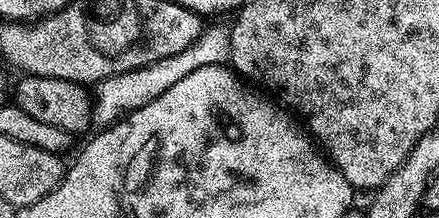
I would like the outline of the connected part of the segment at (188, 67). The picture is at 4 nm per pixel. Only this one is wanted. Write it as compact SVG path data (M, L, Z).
M211 26L204 27L199 38L181 50L179 54L173 54L168 58L156 60L153 64L139 67L135 71L125 71L123 74L113 75L98 83L93 90L93 117L94 121L101 126L116 123L124 115L133 112L140 106L163 94L170 86L180 79L187 77L194 70L202 66L226 65L230 56L230 34L228 27Z

